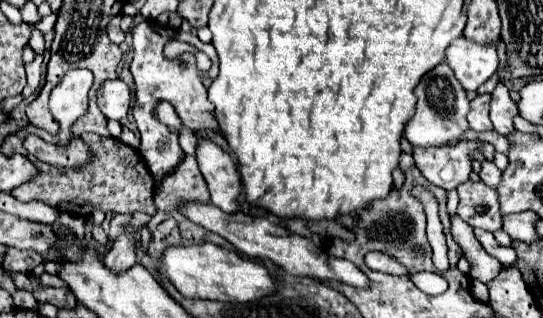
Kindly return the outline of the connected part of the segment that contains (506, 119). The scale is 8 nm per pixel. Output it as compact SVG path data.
M500 81L496 89L492 91L492 103L490 103L490 121L494 123L494 129L508 137L514 133L512 119L518 115L516 103L511 99L506 85Z

